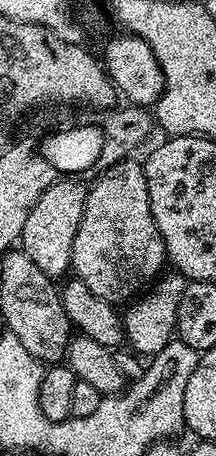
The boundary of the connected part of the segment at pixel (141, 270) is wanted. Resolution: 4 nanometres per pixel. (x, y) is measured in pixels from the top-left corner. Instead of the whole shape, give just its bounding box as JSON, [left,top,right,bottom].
[71,157,165,305]

